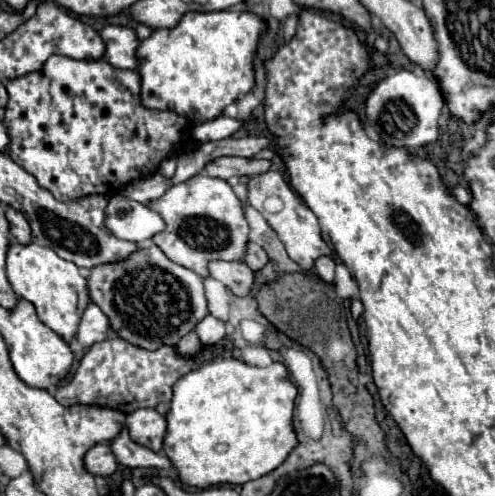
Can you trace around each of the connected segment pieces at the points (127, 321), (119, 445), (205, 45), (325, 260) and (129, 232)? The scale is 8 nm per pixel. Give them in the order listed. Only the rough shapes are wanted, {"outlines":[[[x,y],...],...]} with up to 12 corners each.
{"outlines":[[[157,246],[89,270],[129,344],[177,346],[207,316],[203,278]],[[127,428],[111,442],[117,462],[127,468],[169,468],[165,454],[135,444]],[[187,12],[135,50],[145,108],[203,124],[253,90],[253,12]],[[331,256],[315,260],[315,272],[321,280],[333,282],[335,262]],[[115,194],[105,228],[121,240],[143,242],[165,222],[149,206]]]}

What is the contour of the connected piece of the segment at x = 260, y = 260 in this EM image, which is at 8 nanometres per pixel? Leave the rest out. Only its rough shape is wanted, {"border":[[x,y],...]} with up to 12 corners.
{"border":[[247,244],[245,264],[257,272],[267,264],[265,250],[255,244]]}

